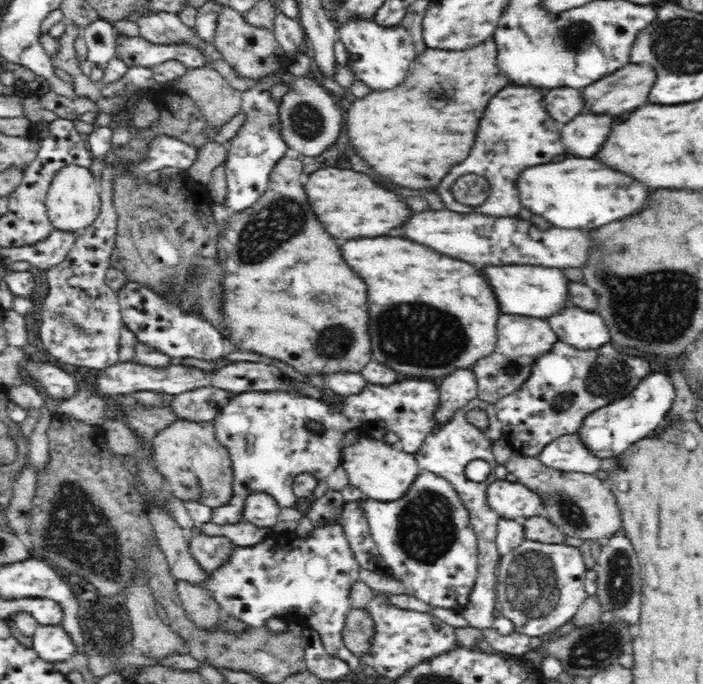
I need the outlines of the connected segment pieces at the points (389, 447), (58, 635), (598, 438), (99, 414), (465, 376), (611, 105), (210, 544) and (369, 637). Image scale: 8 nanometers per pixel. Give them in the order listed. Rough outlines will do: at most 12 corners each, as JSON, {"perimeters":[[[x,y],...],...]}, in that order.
{"perimeters":[[[369,431],[340,434],[349,483],[400,498],[422,471],[415,454]],[[64,623],[38,626],[33,650],[58,664],[81,652]],[[670,376],[587,414],[576,432],[590,456],[620,458],[664,422]],[[91,389],[59,400],[55,416],[102,426],[105,400]],[[470,369],[455,370],[438,387],[430,433],[450,424],[477,398]],[[624,66],[582,90],[584,110],[622,116],[646,104],[654,70]],[[196,524],[186,529],[189,552],[206,572],[222,563],[228,538]],[[371,609],[347,614],[343,638],[360,660],[374,654]]]}

